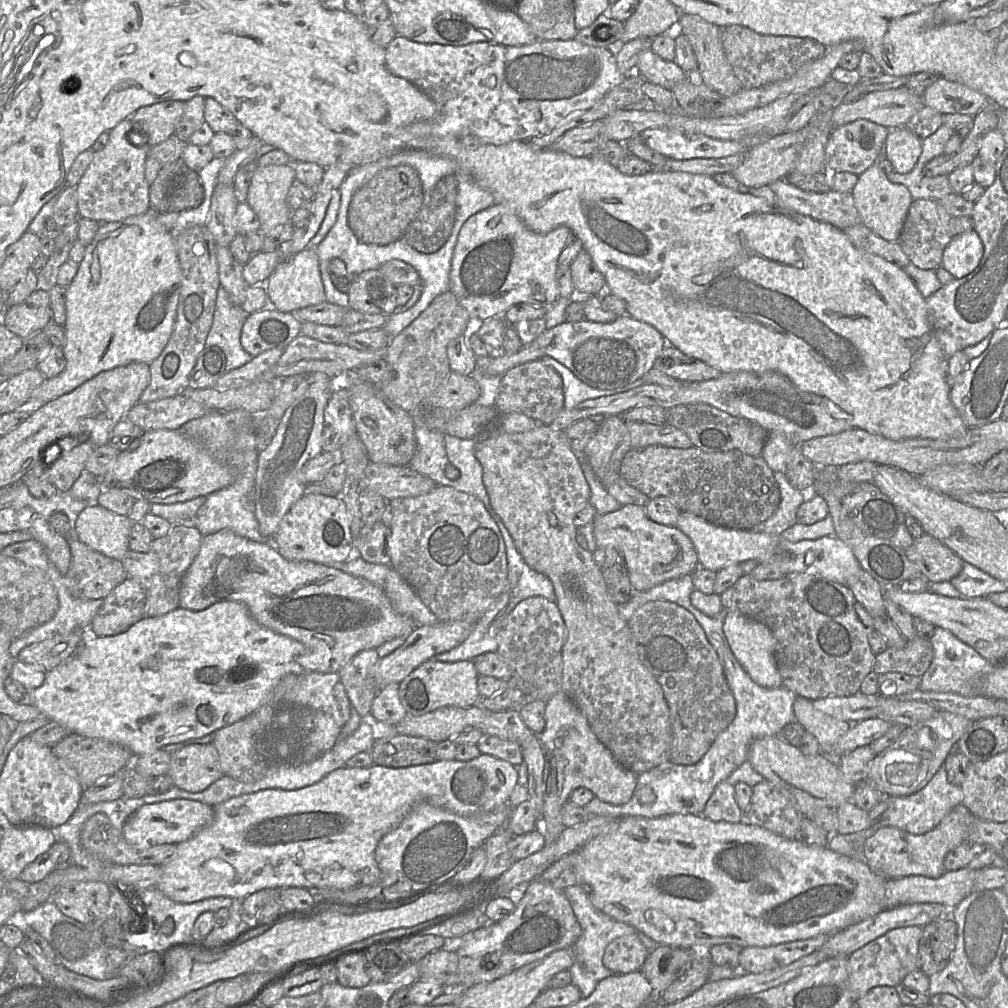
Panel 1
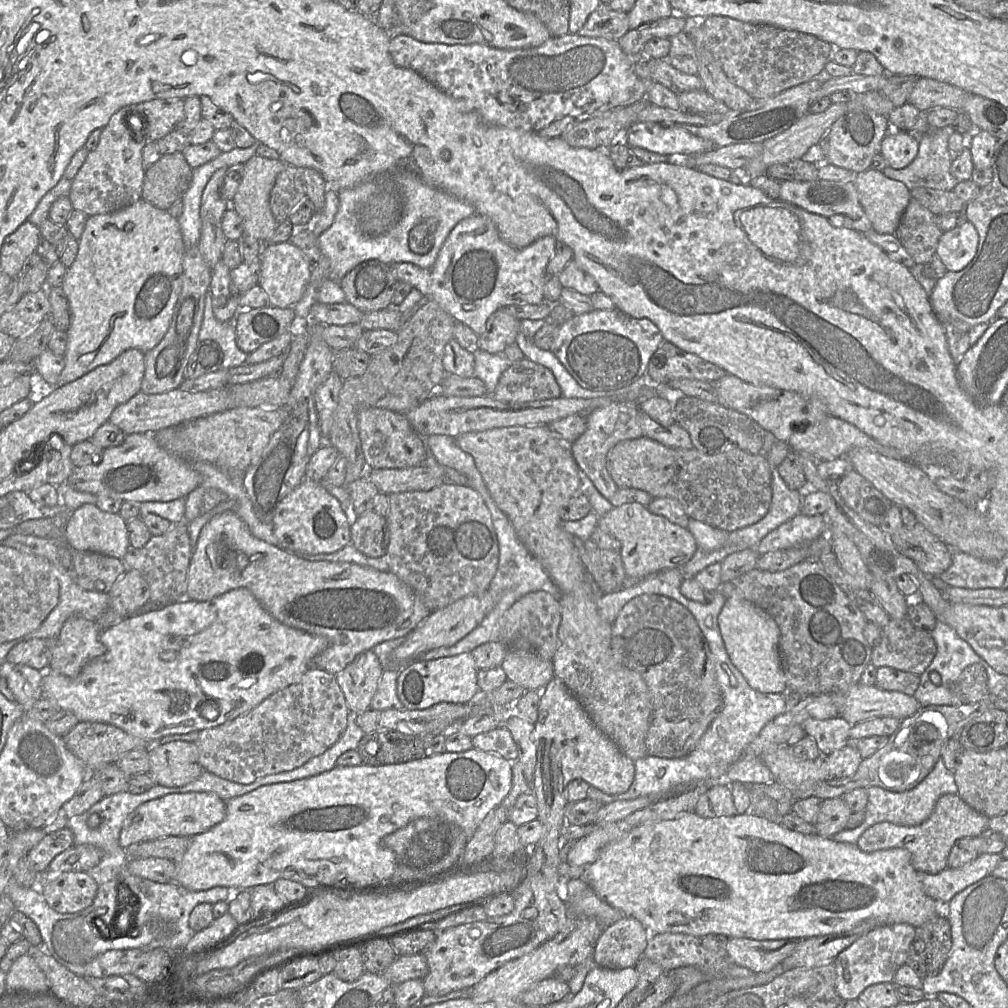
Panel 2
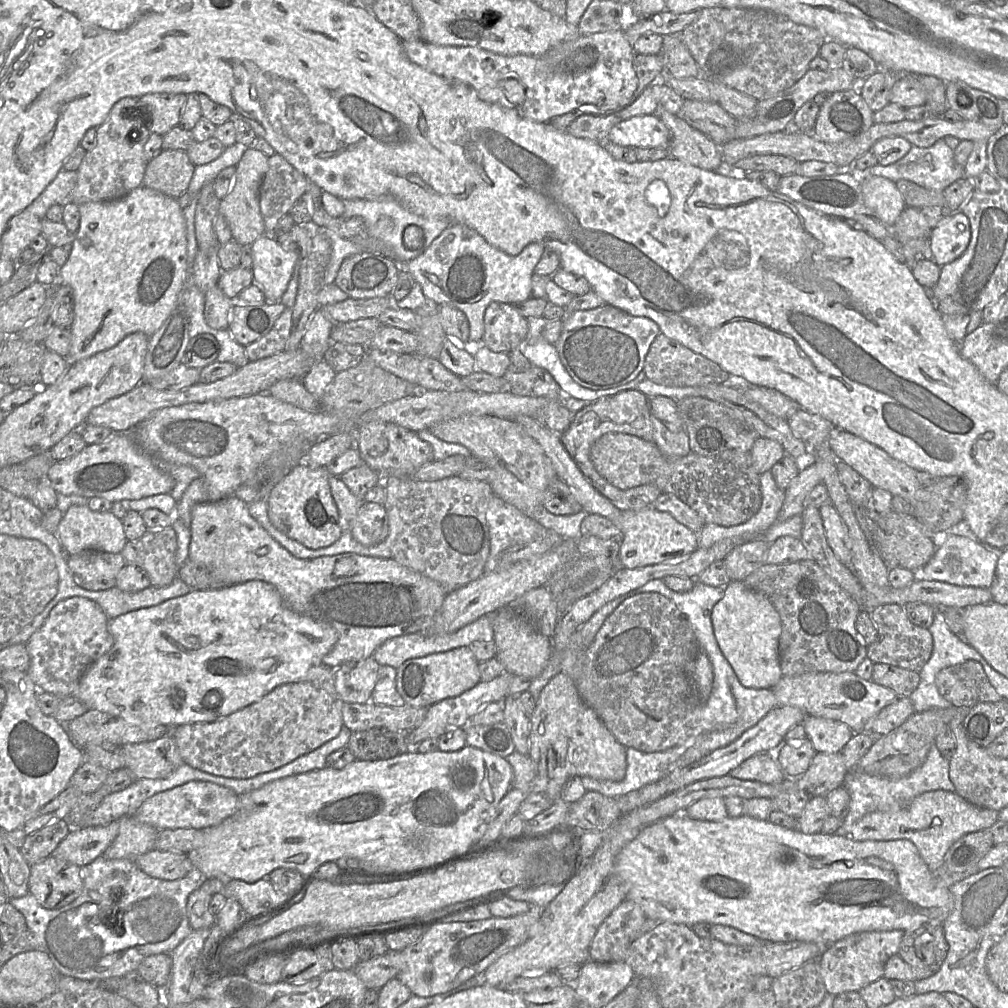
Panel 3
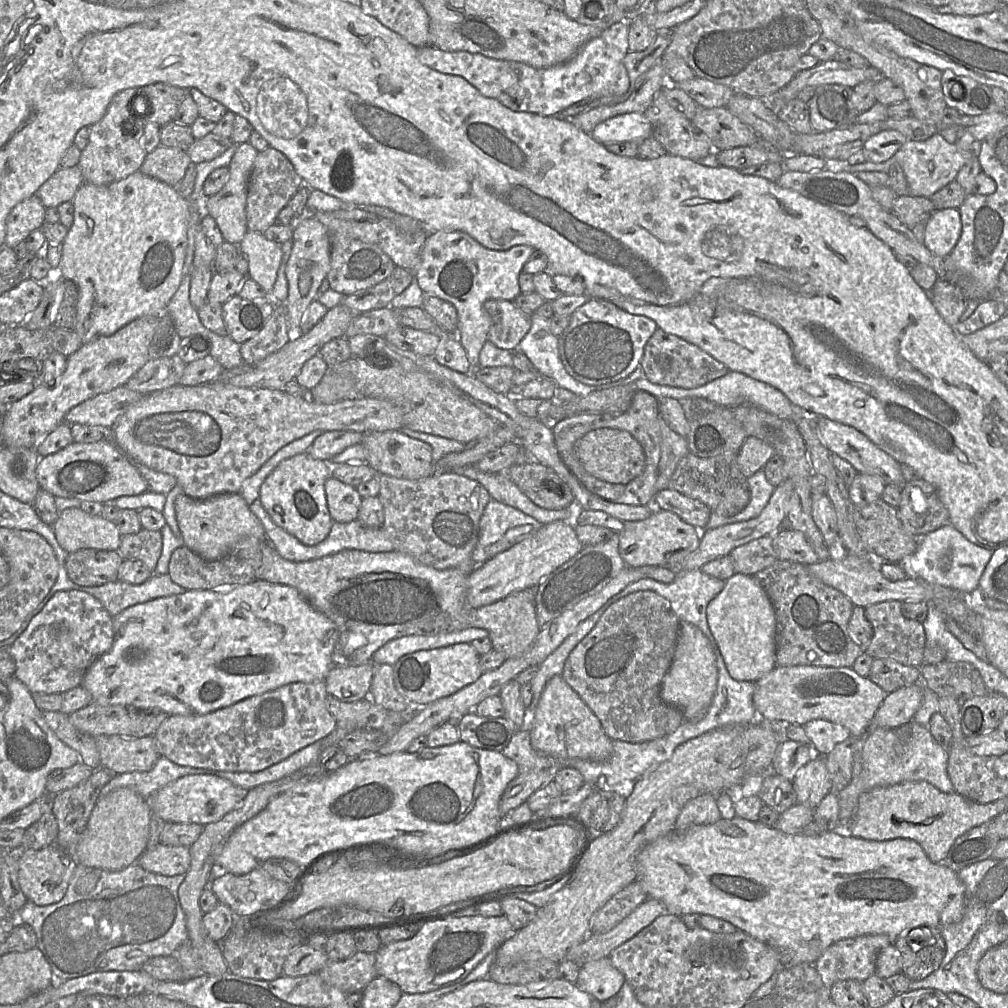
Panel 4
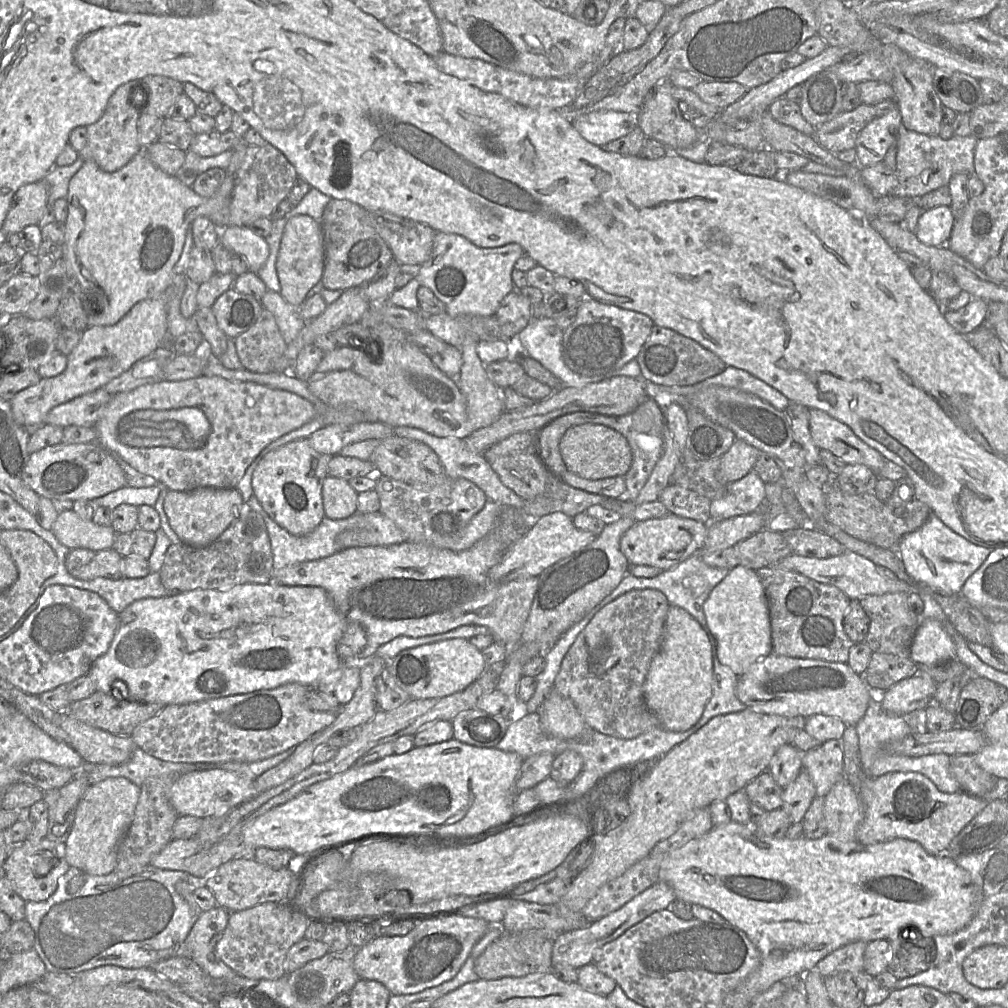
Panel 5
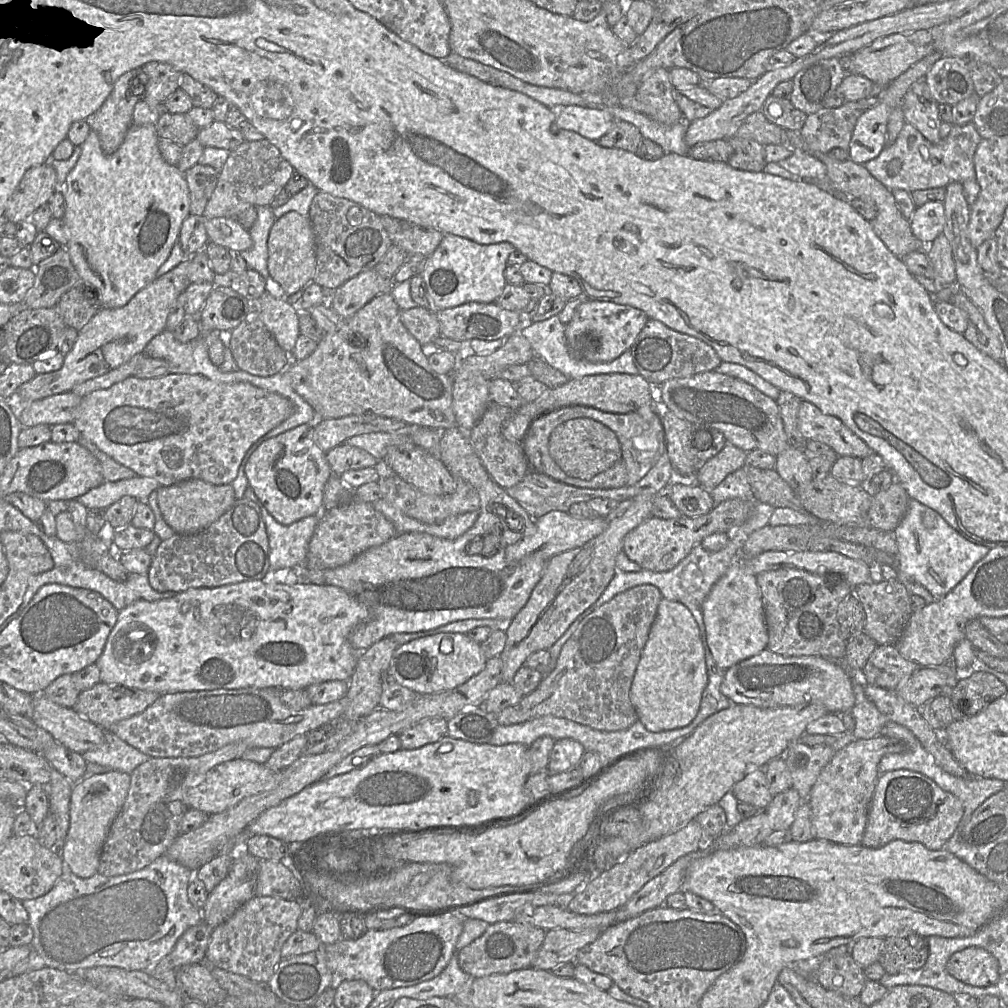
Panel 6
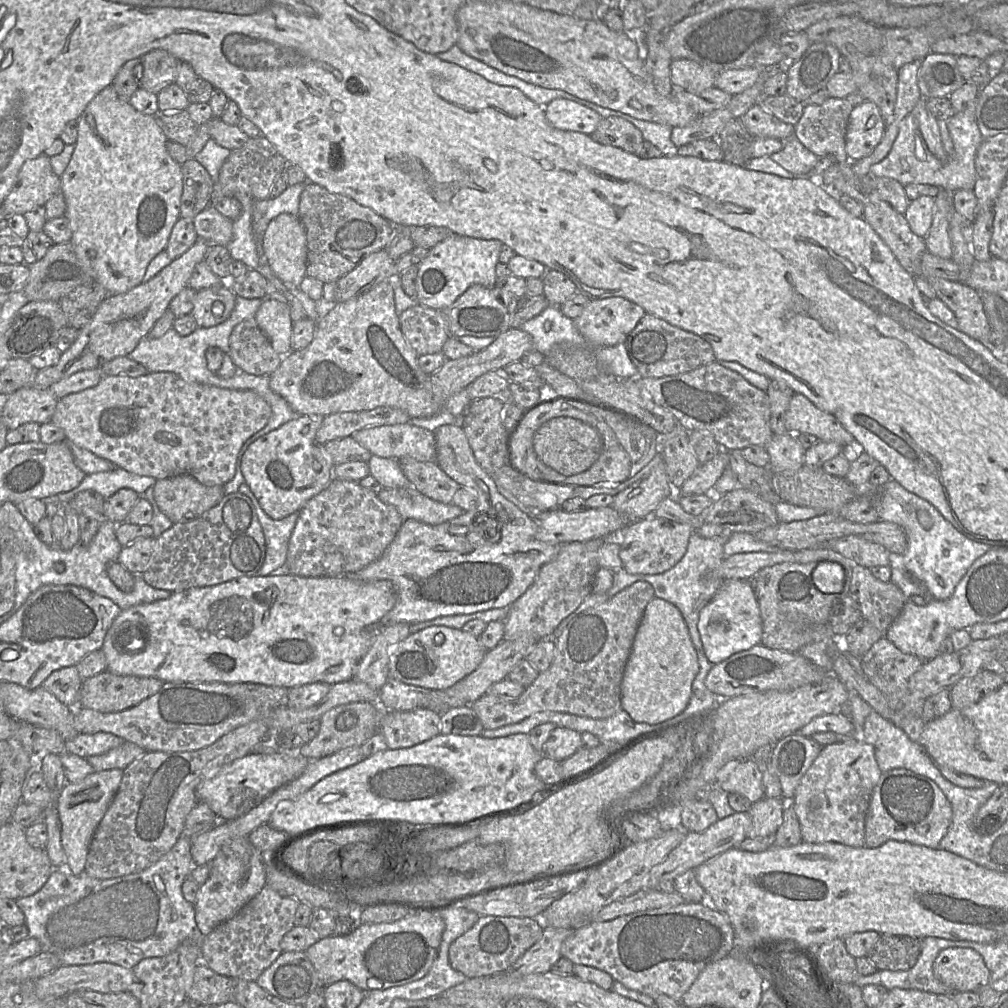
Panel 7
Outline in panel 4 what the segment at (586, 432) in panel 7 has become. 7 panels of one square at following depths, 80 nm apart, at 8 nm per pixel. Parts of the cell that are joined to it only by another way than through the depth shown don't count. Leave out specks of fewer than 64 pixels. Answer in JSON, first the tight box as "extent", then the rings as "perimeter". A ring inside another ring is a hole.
{"extent":[575,428,645,485],"perimeter":[[[600,428],[588,432],[576,442],[575,452],[586,472],[610,483],[627,485],[645,466],[641,444],[629,432],[620,429]]]}

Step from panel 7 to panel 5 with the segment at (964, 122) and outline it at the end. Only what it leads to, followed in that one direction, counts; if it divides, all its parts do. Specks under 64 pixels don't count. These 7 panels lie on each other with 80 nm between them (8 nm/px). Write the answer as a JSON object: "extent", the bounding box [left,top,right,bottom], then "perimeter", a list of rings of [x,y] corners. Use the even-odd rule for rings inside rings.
{"extent":[859,128,978,197],"perimeter":[[[904,128],[898,132],[895,171],[886,169],[883,161],[860,168],[859,179],[877,196],[909,197],[921,196],[946,186],[958,173],[974,174],[974,153],[978,139],[974,135],[953,135],[950,139],[929,136]]]}

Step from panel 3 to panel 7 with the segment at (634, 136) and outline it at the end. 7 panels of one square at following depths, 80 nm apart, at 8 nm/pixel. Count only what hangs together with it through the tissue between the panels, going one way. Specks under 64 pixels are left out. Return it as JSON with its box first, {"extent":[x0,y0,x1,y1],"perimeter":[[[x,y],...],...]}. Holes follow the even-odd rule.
{"extent":[544,98,602,134],"perimeter":[[[556,98],[544,106],[548,122],[555,128],[588,134],[596,129],[602,116],[593,109],[566,98]]]}

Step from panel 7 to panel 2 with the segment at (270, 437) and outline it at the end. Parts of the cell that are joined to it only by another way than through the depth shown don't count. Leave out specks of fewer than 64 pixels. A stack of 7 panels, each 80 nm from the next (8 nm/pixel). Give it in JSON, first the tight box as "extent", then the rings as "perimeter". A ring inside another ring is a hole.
{"extent":[273,478,351,555],"perimeter":[[[305,478],[276,509],[273,532],[280,548],[296,555],[327,554],[342,549],[351,543],[350,523],[340,502],[321,484]]]}

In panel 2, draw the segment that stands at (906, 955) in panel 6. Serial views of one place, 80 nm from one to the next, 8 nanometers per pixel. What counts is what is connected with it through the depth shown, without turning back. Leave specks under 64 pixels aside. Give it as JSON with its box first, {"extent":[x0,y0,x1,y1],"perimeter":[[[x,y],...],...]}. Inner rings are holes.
{"extent":[906,913,951,980],"perimeter":[[[940,913],[916,928],[906,964],[923,980],[940,973],[951,949],[951,925],[945,913]]]}

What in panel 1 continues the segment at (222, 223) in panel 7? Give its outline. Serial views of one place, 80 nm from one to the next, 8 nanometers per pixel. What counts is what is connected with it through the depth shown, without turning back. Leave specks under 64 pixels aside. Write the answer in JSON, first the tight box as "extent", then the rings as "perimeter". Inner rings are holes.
{"extent":[264,249,326,312],"perimeter":[[[304,249],[291,257],[283,258],[265,281],[264,288],[269,300],[266,308],[281,312],[291,312],[325,302],[326,295],[316,250]]]}

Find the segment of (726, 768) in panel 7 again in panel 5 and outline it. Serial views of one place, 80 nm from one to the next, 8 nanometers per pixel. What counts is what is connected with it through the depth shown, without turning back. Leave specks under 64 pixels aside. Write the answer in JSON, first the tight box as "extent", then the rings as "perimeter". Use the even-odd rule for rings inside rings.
{"extent":[743,771,784,811],"perimeter":[[[763,771],[751,780],[743,791],[751,803],[766,811],[781,808],[784,788],[774,780],[768,771]]]}

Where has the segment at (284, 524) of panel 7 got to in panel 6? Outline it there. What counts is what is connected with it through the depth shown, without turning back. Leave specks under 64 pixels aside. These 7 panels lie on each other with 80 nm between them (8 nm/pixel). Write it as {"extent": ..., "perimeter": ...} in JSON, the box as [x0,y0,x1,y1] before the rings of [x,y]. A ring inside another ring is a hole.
{"extent":[244,486,325,583],"perimeter":[[[250,486],[245,490],[244,497],[259,507],[266,526],[269,542],[269,570],[262,581],[268,583],[273,578],[273,572],[280,568],[303,566],[310,539],[325,513],[325,508],[322,506],[315,515],[283,525],[267,511]]]}

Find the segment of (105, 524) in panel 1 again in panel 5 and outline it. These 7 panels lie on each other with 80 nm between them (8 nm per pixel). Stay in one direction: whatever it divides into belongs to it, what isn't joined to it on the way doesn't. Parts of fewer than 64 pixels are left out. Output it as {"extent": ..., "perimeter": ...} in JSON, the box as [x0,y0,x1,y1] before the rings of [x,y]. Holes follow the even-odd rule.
{"extent":[52,510,117,550],"perimeter":[[[73,510],[60,512],[52,531],[59,542],[71,550],[113,548],[117,535],[112,526],[98,525],[92,520],[84,520]]]}

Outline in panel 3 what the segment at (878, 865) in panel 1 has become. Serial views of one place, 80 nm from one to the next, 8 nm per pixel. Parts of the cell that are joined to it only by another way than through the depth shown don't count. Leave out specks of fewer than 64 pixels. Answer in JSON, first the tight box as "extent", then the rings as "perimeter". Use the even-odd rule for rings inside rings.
{"extent":[850,790,998,873],"perimeter":[[[933,790],[920,794],[905,808],[897,812],[870,812],[856,822],[850,831],[855,841],[889,841],[907,839],[918,849],[928,868],[938,873],[944,867],[949,848],[962,836],[989,829],[998,820],[998,811],[975,806],[956,792]]]}

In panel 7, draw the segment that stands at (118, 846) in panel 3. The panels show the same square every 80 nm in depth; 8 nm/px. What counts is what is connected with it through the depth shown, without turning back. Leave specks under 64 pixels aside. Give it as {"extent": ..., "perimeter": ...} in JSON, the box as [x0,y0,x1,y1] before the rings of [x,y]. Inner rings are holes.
{"extent":[56,769,123,876],"perimeter":[[[117,769],[93,772],[78,783],[67,783],[56,800],[65,868],[75,876],[84,873],[91,840],[119,788],[122,776],[123,770]]]}

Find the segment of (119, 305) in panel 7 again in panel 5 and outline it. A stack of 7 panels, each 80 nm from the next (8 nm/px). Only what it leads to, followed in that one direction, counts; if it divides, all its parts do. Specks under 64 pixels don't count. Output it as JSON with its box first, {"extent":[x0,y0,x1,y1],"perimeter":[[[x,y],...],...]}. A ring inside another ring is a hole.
{"extent":[11,295,168,433],"perimeter":[[[165,295],[137,302],[116,324],[90,326],[81,332],[76,348],[67,356],[65,370],[18,392],[11,400],[15,422],[29,433],[43,425],[54,407],[78,396],[101,389],[130,369],[137,361],[156,350],[168,335]]]}

